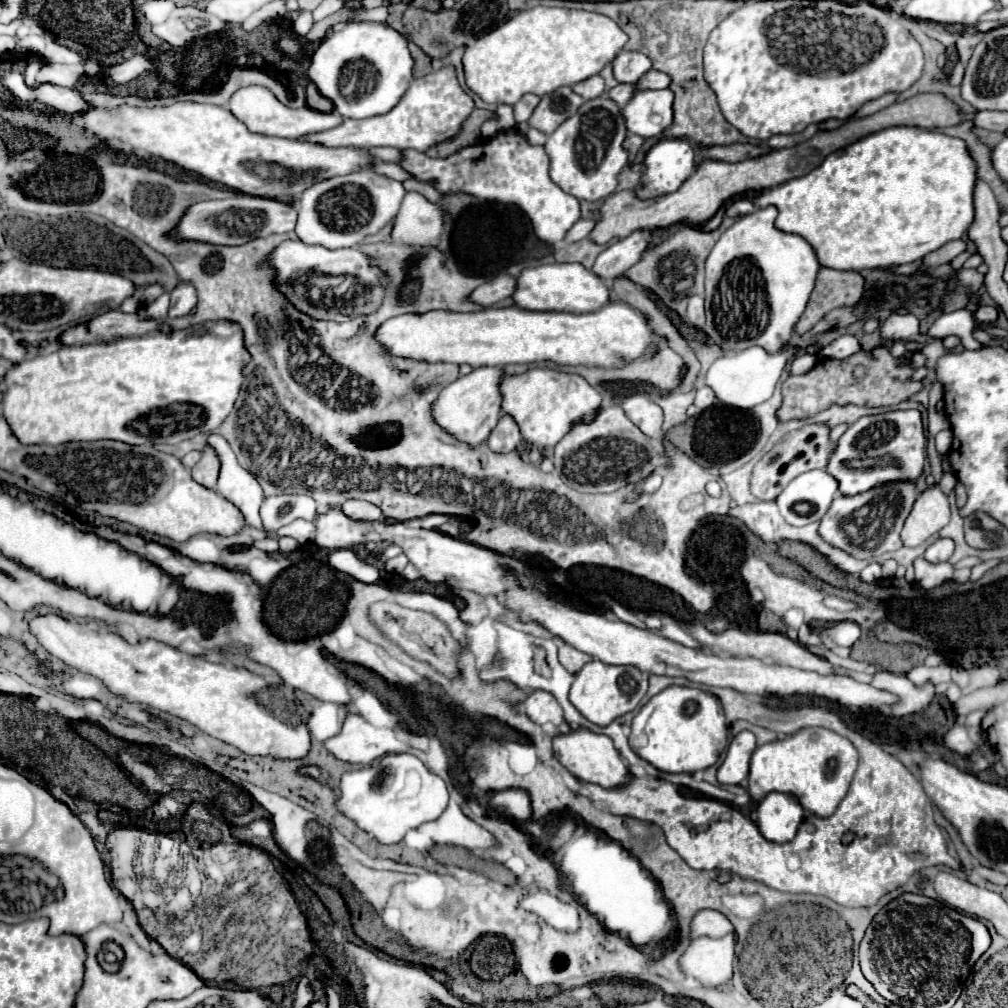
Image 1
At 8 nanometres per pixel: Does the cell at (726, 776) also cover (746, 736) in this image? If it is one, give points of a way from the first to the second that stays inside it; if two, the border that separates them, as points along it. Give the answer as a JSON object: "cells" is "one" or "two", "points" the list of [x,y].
{"cells":"one","points":[[729,776],[741,750]]}

